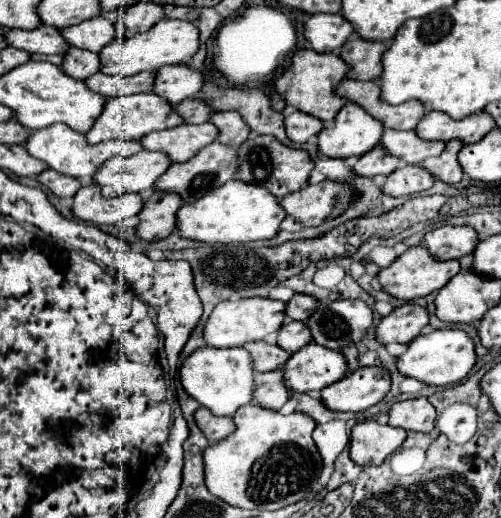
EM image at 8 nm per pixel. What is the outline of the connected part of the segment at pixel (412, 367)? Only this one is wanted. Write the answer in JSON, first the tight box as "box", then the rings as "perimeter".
{"box":[396,328,476,386],"perimeter":[[[446,328],[446,330],[434,330],[426,336],[414,338],[408,344],[408,350],[402,356],[398,356],[396,366],[400,374],[408,378],[416,378],[428,386],[448,386],[464,380],[470,368],[474,366],[474,362],[476,362],[476,354],[474,354],[472,338],[462,330]]]}

